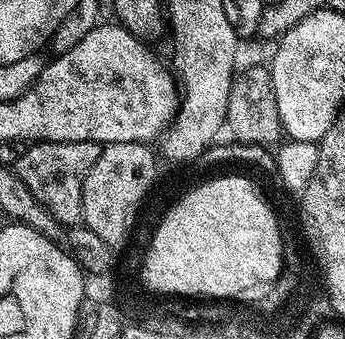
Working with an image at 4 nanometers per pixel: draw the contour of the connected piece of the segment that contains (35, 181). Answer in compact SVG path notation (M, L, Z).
M39 141L30 144L16 163L19 180L35 199L53 215L62 227L72 227L83 221L83 179L95 167L102 146L94 141Z

